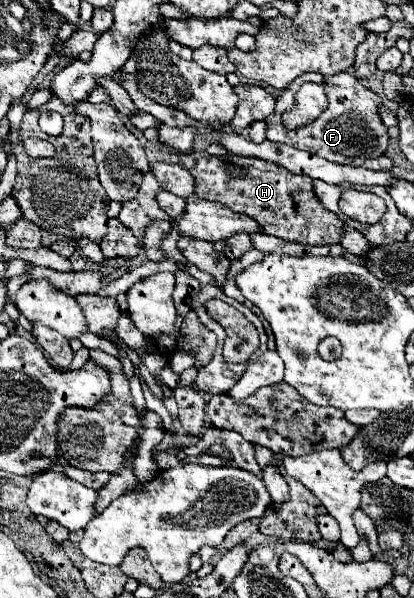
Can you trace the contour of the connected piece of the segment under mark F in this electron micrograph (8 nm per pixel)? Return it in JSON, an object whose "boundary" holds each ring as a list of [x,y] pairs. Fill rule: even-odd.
{"boundary":[[[341,72],[333,75],[333,78],[324,78],[319,73],[307,73],[310,80],[324,87],[327,98],[331,100],[329,108],[311,124],[301,126],[297,130],[287,130],[281,122],[281,116],[271,116],[267,120],[267,140],[289,144],[293,148],[317,154],[321,158],[327,158],[337,164],[351,164],[361,166],[369,158],[379,158],[385,154],[389,136],[387,126],[381,122],[379,110],[381,110],[381,98],[369,90],[357,76],[351,76],[349,72]]]}

